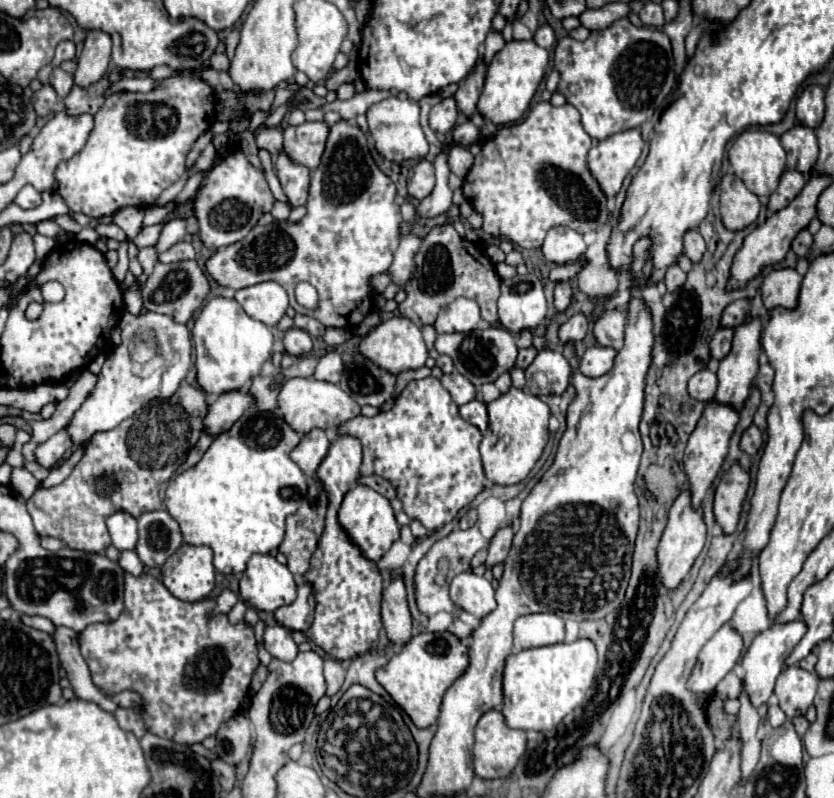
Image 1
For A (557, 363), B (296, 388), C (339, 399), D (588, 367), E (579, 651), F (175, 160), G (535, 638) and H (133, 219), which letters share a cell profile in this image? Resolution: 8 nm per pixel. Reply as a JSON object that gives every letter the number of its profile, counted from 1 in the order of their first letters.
{"A":1,"B":2,"C":2,"D":3,"E":4,"F":5,"G":6,"H":7}

